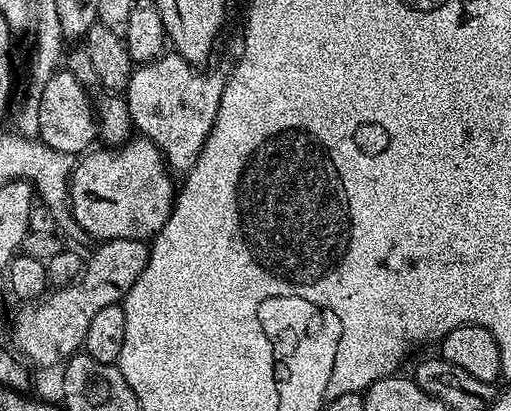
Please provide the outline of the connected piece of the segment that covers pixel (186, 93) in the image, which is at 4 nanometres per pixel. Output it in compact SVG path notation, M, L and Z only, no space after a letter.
M165 52L152 62L137 65L130 76L126 103L131 125L164 153L172 172L187 172L195 166L218 116L225 75L200 74L200 70L180 54Z

